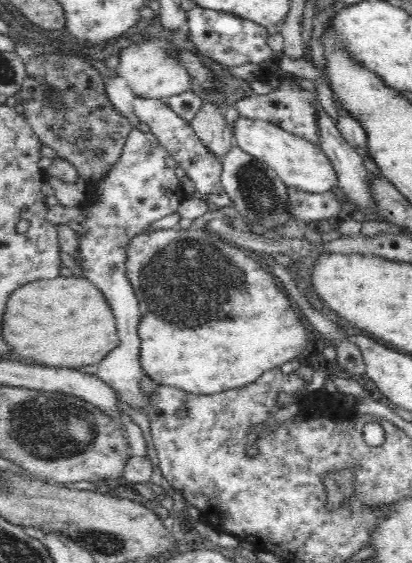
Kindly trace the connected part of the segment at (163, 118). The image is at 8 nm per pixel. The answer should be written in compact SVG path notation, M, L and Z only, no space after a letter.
M135 97L132 101L132 112L140 118L142 123L149 126L160 143L171 153L176 160L177 166L184 169L186 175L194 181L197 187L196 195L207 201L214 208L221 208L232 205L231 197L224 191L221 182L223 170L222 159L218 159L194 133L190 122L184 121L174 113L164 100L156 100L142 97Z

